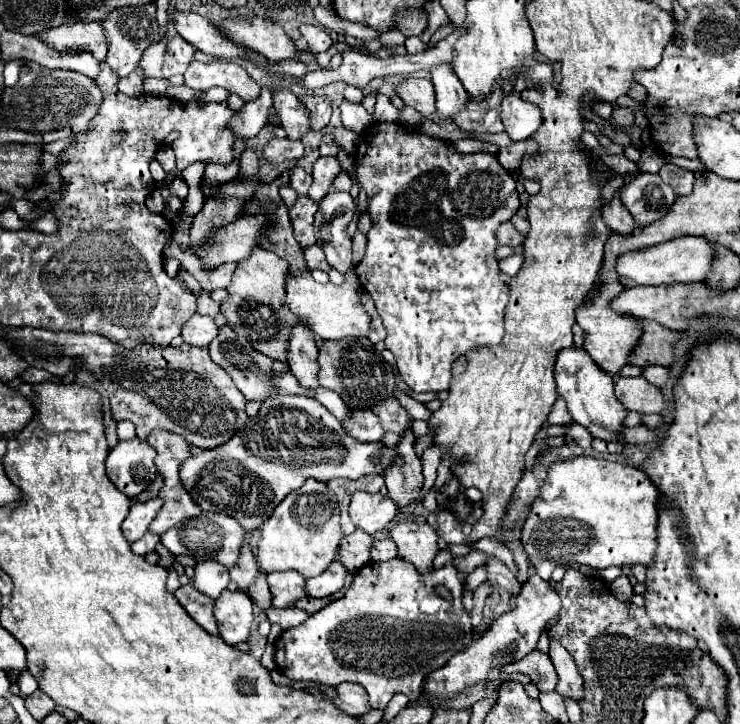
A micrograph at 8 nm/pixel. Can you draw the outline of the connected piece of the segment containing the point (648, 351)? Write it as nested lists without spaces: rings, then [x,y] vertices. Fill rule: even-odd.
[[[640,320],[642,336],[638,340],[638,346],[628,358],[628,364],[644,368],[644,366],[668,366],[672,362],[672,346],[678,342],[676,332],[652,322],[652,320]]]

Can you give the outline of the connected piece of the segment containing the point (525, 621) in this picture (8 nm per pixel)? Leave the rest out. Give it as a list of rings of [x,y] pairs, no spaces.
[[[534,574],[522,586],[522,592],[516,600],[518,600],[518,606],[514,610],[506,612],[504,616],[500,616],[488,628],[488,632],[474,638],[472,644],[464,652],[454,654],[444,668],[438,668],[432,674],[428,674],[428,680],[424,684],[424,696],[436,694],[436,696],[450,698],[450,696],[456,696],[458,692],[462,692],[466,686],[472,686],[472,684],[484,686],[490,668],[502,668],[510,662],[518,662],[536,648],[536,642],[538,642],[546,622],[560,612],[560,598],[550,582],[546,582],[538,574]]]

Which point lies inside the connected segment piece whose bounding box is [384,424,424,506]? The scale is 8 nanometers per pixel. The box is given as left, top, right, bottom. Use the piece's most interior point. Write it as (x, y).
(404, 479)

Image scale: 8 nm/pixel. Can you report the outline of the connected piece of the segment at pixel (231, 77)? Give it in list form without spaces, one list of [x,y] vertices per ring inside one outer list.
[[[216,60],[210,64],[190,62],[184,74],[184,84],[198,92],[208,92],[214,86],[220,86],[230,94],[238,94],[244,102],[260,96],[260,86],[248,76],[248,72],[240,64],[226,60]]]

